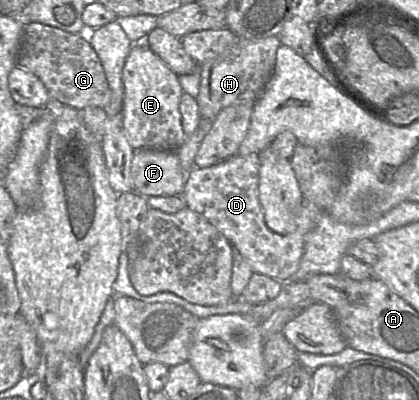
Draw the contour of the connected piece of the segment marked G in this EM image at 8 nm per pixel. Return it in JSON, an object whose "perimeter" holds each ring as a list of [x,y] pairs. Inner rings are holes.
{"perimeter":[[[32,22],[24,27],[16,65],[36,75],[51,93],[52,100],[83,109],[101,107],[111,99],[111,92],[101,61],[88,38],[80,34]]]}

